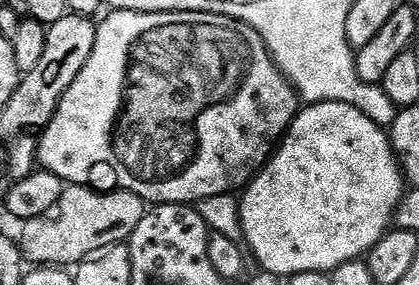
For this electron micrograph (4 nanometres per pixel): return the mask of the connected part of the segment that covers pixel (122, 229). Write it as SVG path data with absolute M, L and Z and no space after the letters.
M69 185L64 188L62 195L51 209L29 219L21 227L19 234L19 246L21 254L25 256L30 264L42 267L60 267L62 269L72 268L74 265L84 263L94 253L104 252L106 249L124 244L132 235L133 230L139 225L144 217L147 204L135 193L112 189L104 195L101 191L92 191L89 185Z

